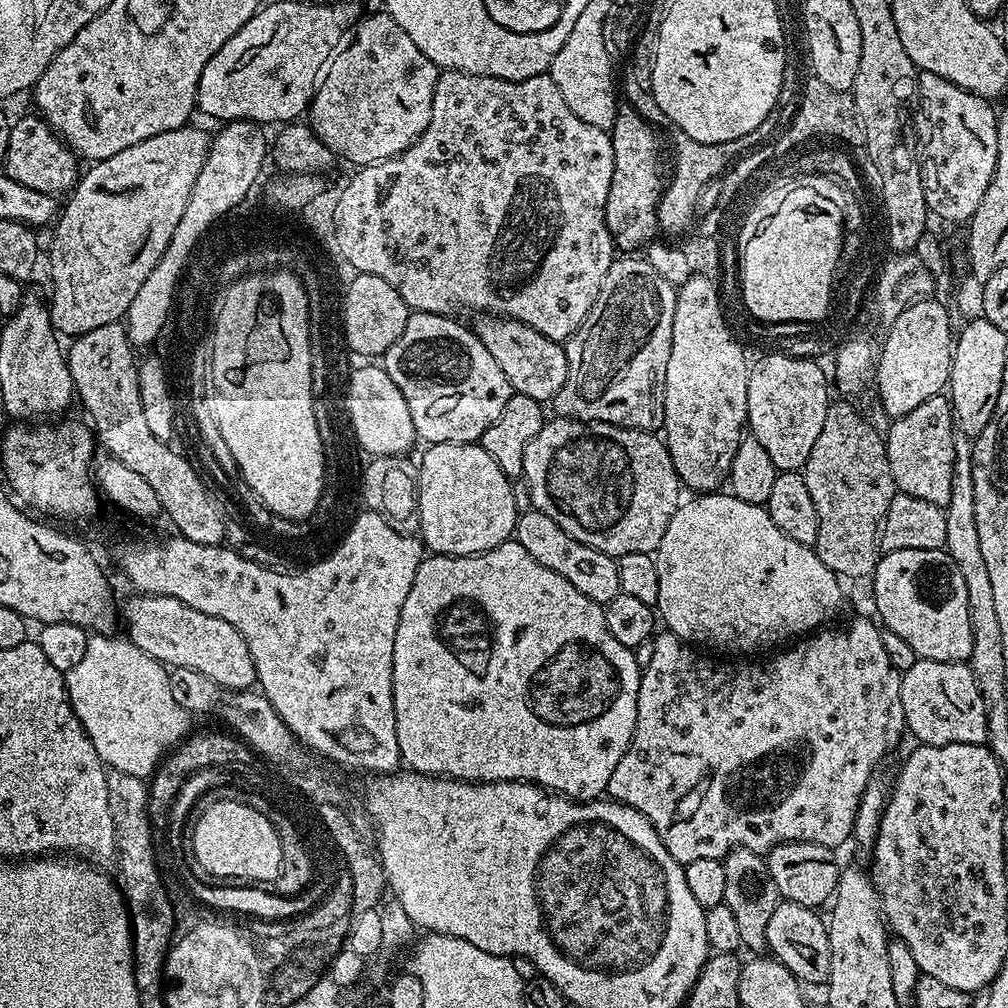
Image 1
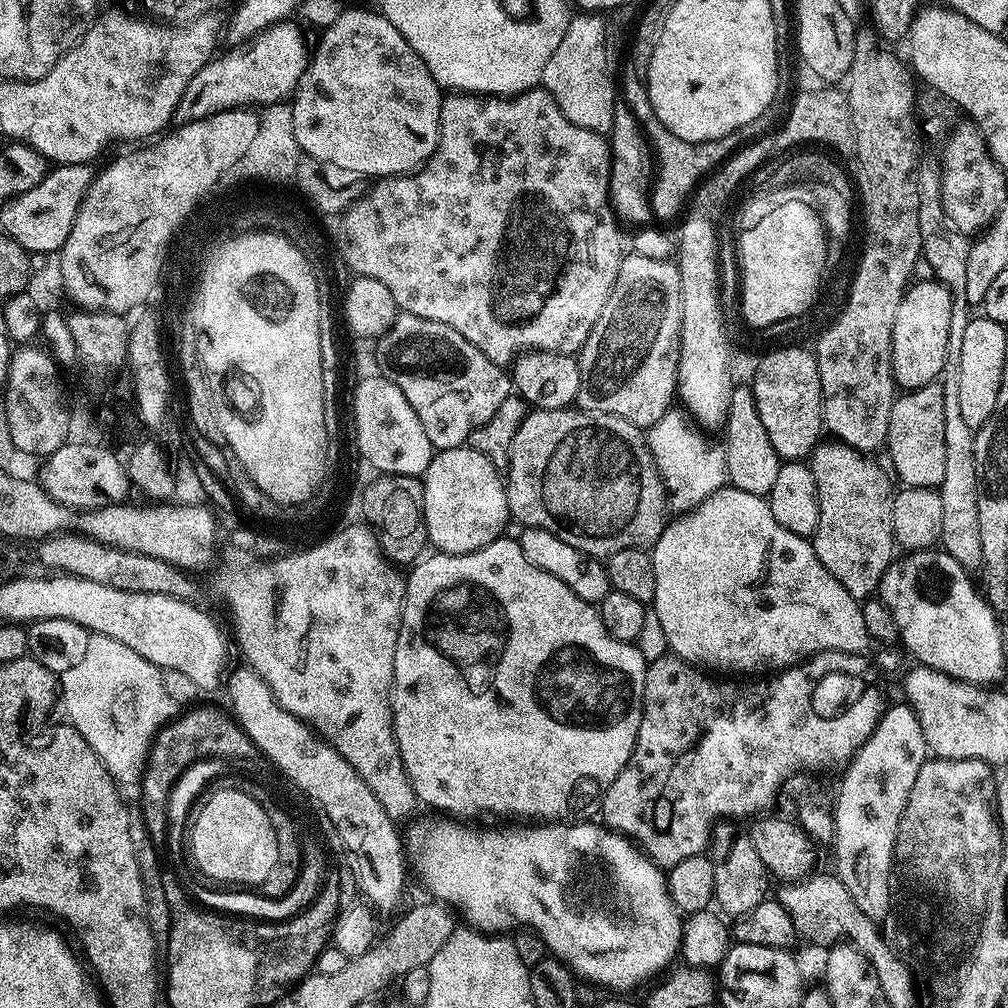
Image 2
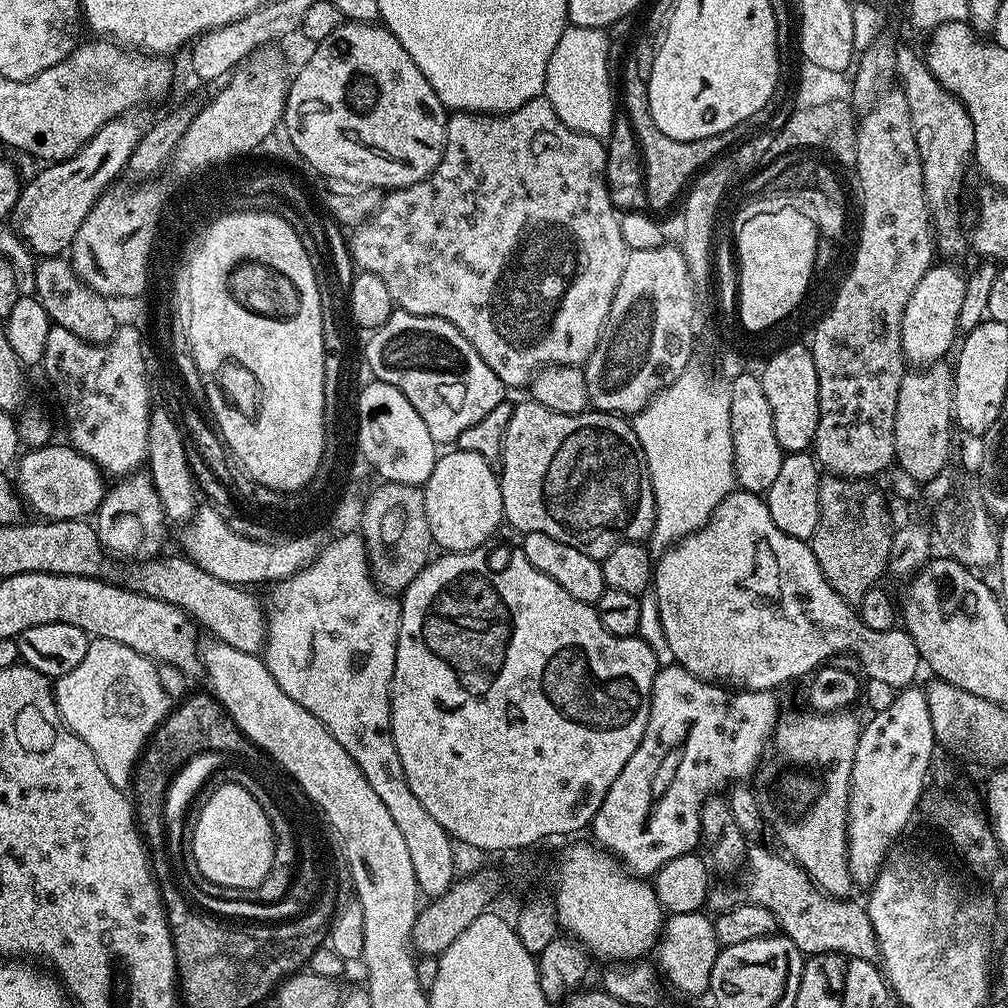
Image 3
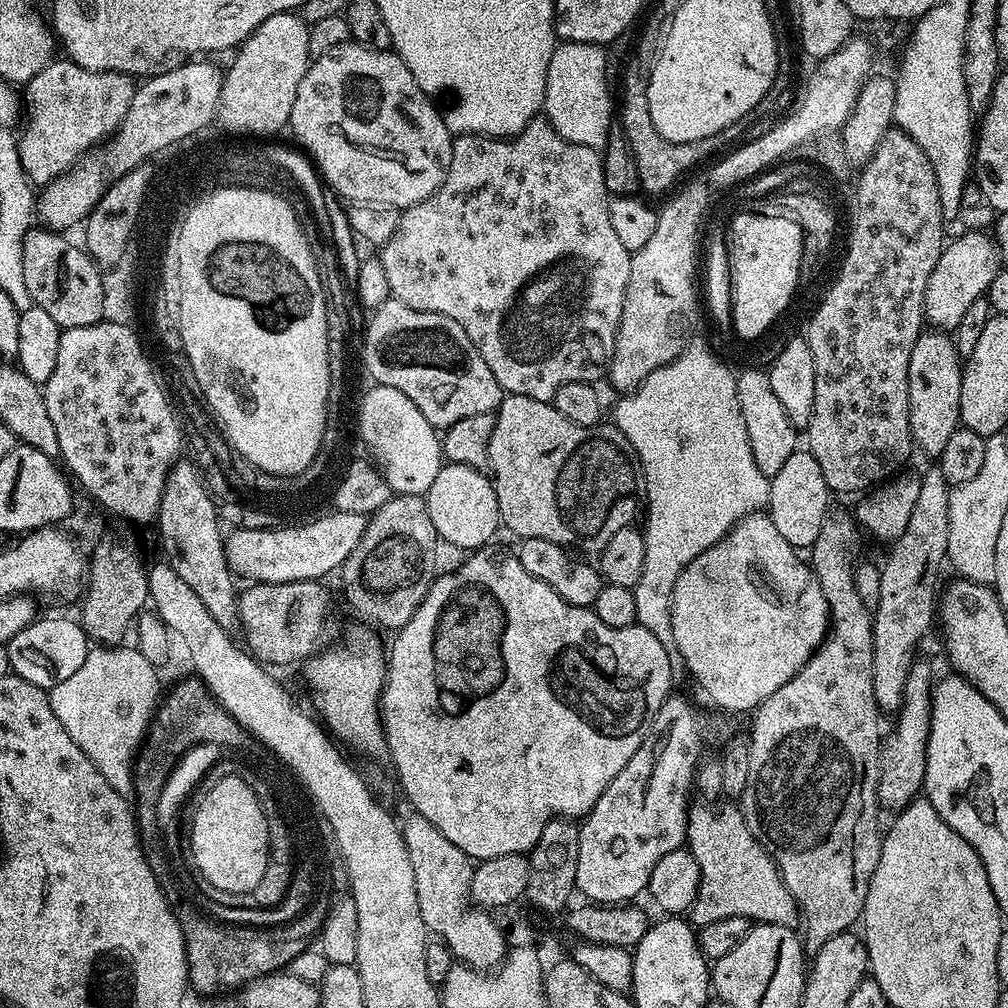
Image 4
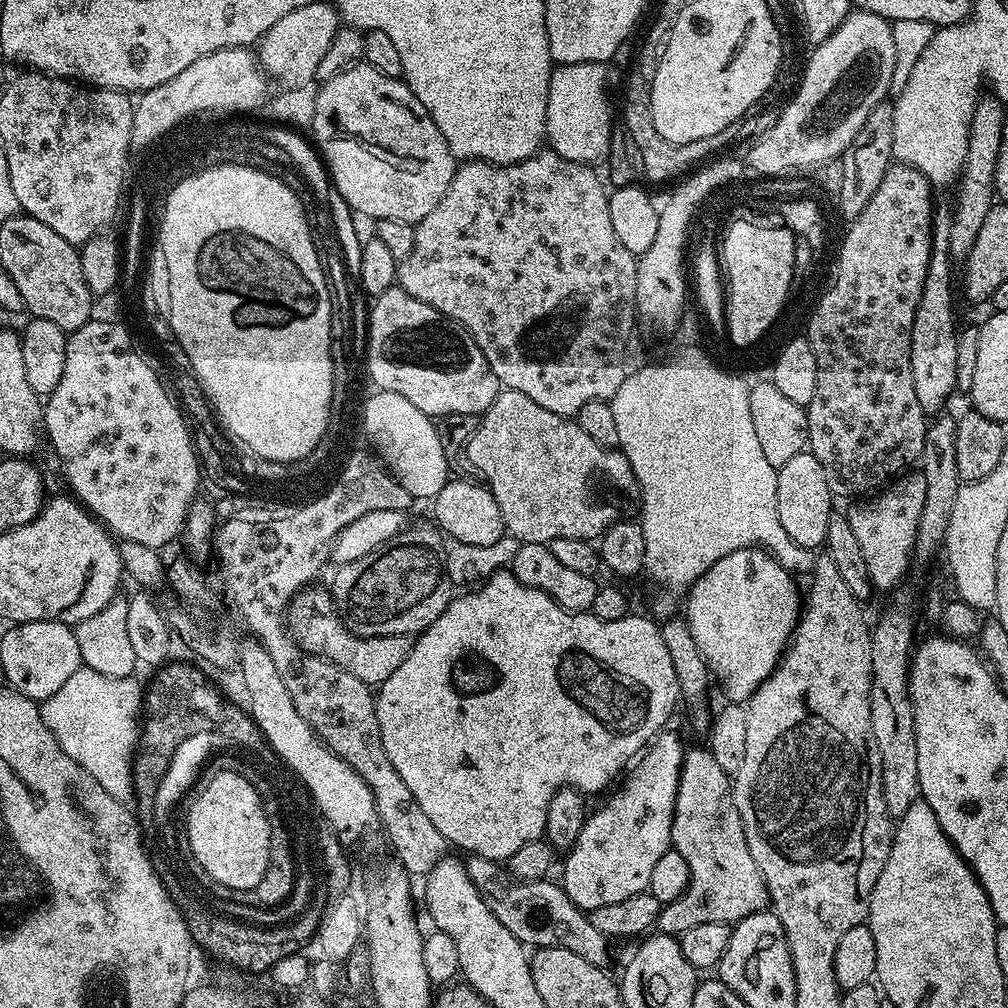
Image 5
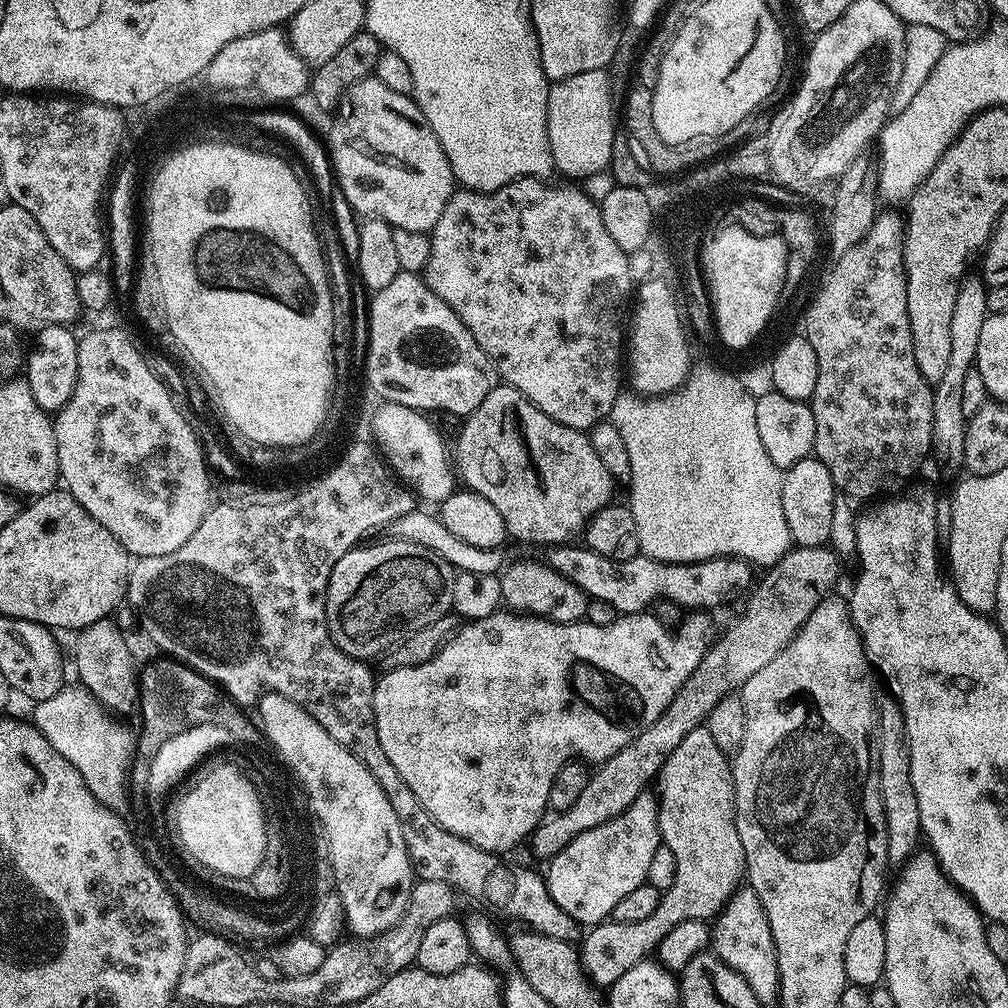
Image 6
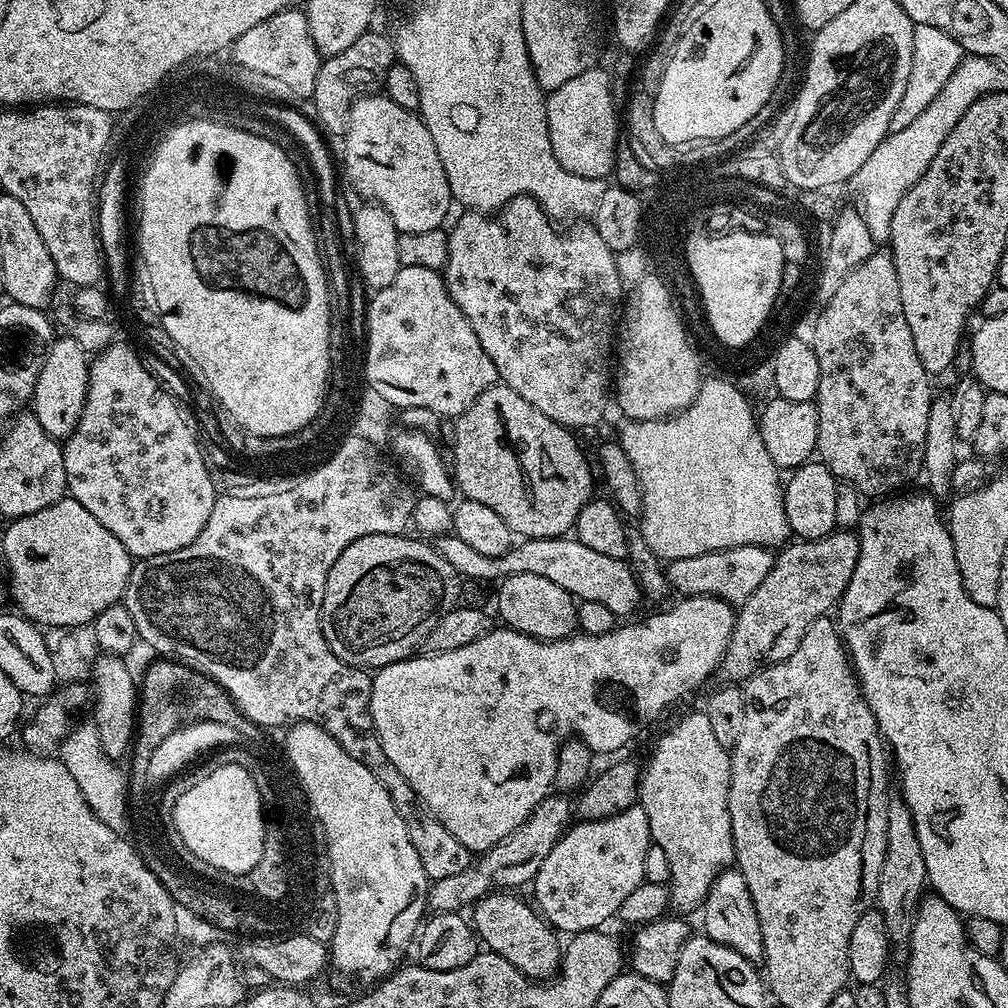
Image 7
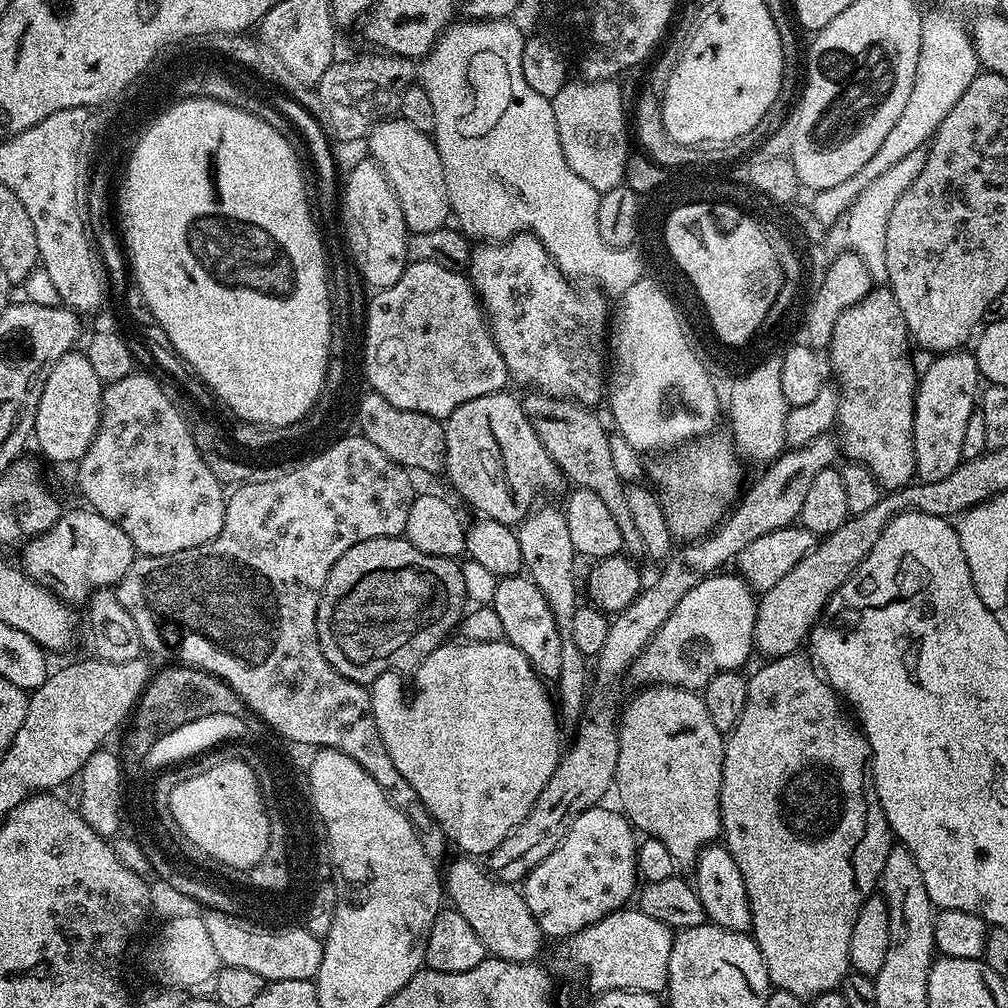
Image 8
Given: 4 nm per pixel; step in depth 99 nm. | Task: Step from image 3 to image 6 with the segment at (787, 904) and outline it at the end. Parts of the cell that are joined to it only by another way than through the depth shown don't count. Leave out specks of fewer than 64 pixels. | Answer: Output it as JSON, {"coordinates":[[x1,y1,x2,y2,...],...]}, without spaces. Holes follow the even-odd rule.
{"coordinates":[[707,727,690,730,690,734,678,742,678,746,660,767,659,784,656,821,660,827,663,847,669,848,678,861,678,874,674,874,674,886,662,893,657,908,648,917,642,918,642,922,618,922,609,918,603,924,591,925,583,933,578,944,580,965,584,967,588,979,597,986,611,986,618,982,618,978,622,978,622,974,626,974,626,970,631,970,633,966,638,966,638,962,651,957,659,949,662,938,666,938,666,934,670,934,678,922,708,922,719,916,746,876,742,838,738,838,736,825,736,791,732,781,732,766,729,757,718,750,718,742,714,742]]}

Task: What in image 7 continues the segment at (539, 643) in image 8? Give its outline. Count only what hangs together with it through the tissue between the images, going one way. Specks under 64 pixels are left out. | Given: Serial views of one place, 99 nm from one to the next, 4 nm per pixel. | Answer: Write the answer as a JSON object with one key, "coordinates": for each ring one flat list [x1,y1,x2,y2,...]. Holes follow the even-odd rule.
{"coordinates":[[514,574,499,581,496,608,507,627,539,640,565,640,577,631,575,596,542,574]]}

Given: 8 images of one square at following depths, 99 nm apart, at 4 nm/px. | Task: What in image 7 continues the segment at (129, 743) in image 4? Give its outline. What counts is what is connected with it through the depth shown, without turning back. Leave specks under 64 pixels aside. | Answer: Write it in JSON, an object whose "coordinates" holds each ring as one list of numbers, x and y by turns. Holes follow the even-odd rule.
{"coordinates":[[92,722,80,724,71,729,68,735,64,737,58,748,59,759,63,760,66,770,70,770,70,778,78,784,78,790,82,790,82,798,94,810,110,830,121,834,127,833,130,828,130,817,128,818,128,800,124,797,126,793,126,784,123,778,111,764,110,759,102,750,102,744,99,741,99,734,96,726]]}

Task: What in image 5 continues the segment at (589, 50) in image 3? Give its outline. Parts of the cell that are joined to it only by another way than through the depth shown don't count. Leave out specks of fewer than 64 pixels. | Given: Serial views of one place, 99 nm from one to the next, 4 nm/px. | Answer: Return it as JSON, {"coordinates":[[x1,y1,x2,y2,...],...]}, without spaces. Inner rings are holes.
{"coordinates":[[590,62,557,64,553,67,546,102,544,134,547,147,570,162,596,166,599,160,600,163,607,161,614,129,612,129,612,104,608,101,608,80,604,77,604,70,606,70,604,64,591,64]]}

